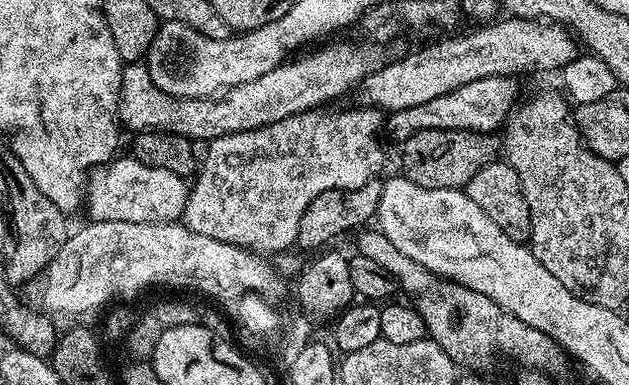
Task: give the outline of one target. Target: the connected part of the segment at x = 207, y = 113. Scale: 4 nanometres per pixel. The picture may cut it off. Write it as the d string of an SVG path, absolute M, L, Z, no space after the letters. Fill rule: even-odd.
M339 41L316 53L306 53L299 55L304 57L296 56L284 61L282 65L273 67L273 71L265 71L259 79L249 79L249 83L234 85L213 97L174 97L153 83L147 74L146 64L124 64L119 87L119 121L132 131L176 133L192 143L209 143L229 133L260 129L295 113L326 106L326 101L343 96L354 85L355 88L360 86L381 65L373 50L354 45L351 41Z

